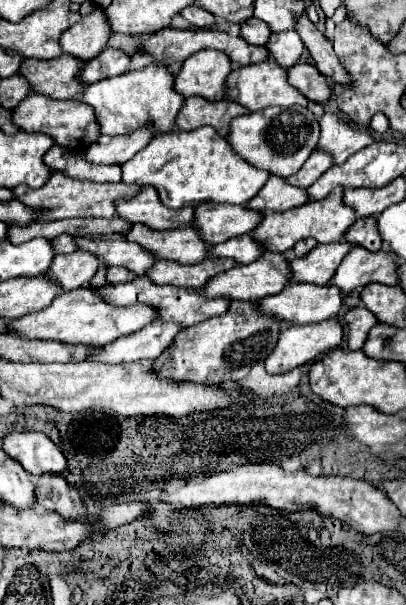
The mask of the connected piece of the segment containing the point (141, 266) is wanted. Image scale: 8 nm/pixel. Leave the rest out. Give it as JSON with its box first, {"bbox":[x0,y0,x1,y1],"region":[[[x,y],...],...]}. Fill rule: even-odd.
{"bbox":[76,238,154,276],"region":[[[76,238],[76,248],[96,256],[106,266],[124,266],[138,276],[144,274],[154,262],[138,244],[128,244],[122,240],[92,240],[92,238]]]}

